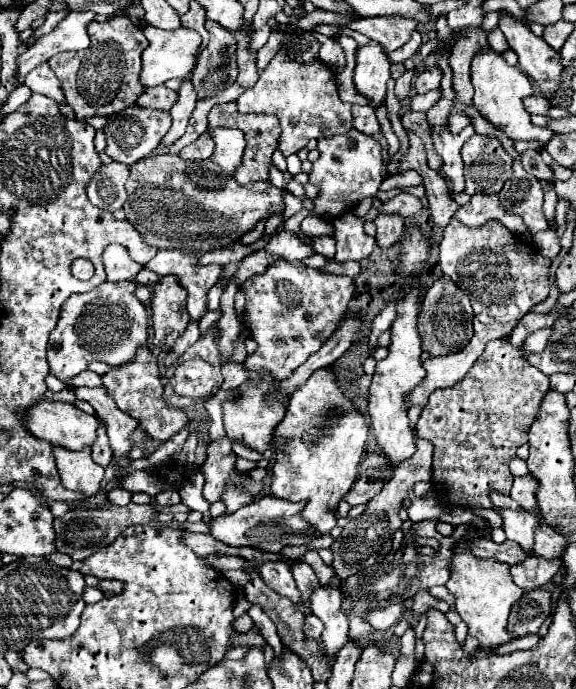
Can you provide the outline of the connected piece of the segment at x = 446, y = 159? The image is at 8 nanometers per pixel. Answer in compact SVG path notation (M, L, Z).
M439 125L433 127L433 143L437 153L443 157L443 167L441 171L449 175L449 179L453 181L453 191L459 193L465 189L465 181L463 181L463 159L461 159L461 147L463 143L475 135L475 127L467 125L465 129L461 129L459 133L451 133L449 125Z

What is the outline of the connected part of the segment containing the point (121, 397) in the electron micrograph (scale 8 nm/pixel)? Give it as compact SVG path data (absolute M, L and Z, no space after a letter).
M141 345L135 353L135 359L131 363L113 367L109 373L103 375L103 387L109 391L109 395L115 399L117 407L125 411L127 415L141 421L143 429L157 441L167 441L175 433L181 431L181 427L187 425L187 415L183 409L171 407L163 401L163 375L159 371L159 361L153 355L153 351L147 345Z

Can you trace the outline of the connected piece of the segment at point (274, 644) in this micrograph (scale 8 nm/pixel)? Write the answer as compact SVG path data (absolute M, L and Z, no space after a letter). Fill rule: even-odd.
M252 605L248 614L252 618L254 626L259 630L260 634L264 637L269 645L274 650L274 657L279 659L283 644L277 634L276 625L265 615L264 611L258 605Z

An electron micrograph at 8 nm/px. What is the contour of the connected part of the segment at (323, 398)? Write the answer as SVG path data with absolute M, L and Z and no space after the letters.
M323 367L303 383L303 387L297 387L289 395L289 405L287 405L287 415L285 419L275 427L273 435L273 449L277 453L277 459L273 463L273 483L271 483L271 495L273 497L283 497L291 501L303 501L309 499L309 503L303 509L303 517L317 527L323 535L329 533L337 525L335 509L339 501L347 495L351 485L357 479L357 469L359 461L363 455L363 447L367 443L369 435L369 421L355 411L353 403L345 397L341 387L337 385L337 377L333 367Z

